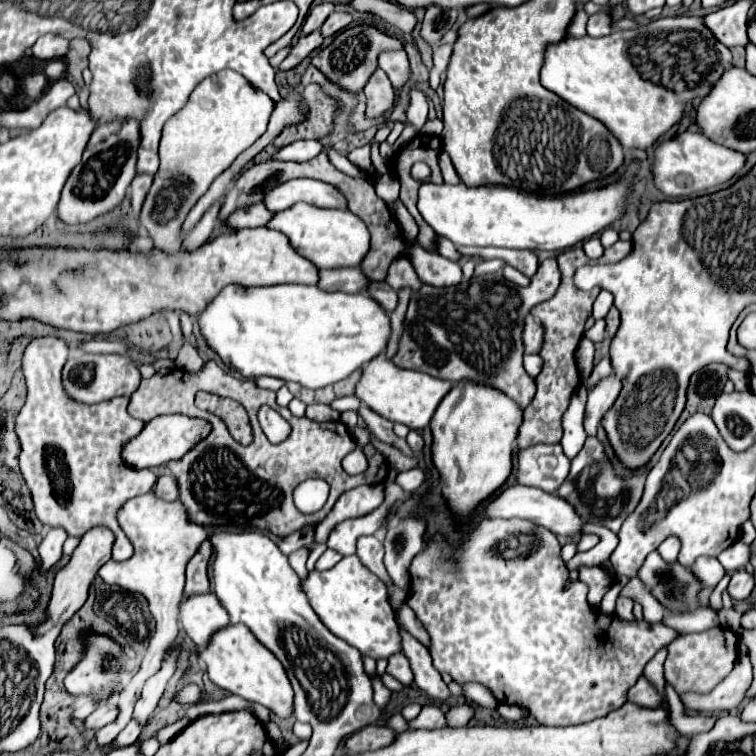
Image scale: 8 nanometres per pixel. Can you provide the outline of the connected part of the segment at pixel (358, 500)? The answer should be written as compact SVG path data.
M360 485L340 495L332 511L324 517L324 521L318 523L314 533L314 543L328 541L328 535L332 529L346 521L346 519L358 519L368 513L372 513L376 507L380 507L384 501L384 485Z

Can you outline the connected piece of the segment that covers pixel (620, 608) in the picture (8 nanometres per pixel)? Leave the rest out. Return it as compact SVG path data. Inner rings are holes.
M618 597L618 601L616 601L616 613L618 615L622 615L624 619L630 619L630 621L634 621L634 617L632 617L632 599L628 599L628 597Z

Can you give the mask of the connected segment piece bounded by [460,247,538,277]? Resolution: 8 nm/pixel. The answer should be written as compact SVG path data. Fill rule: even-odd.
M460 247L460 253L466 257L482 257L482 259L502 259L506 265L522 271L526 277L532 277L538 269L538 257L534 251L518 251L518 249L496 249L496 247Z

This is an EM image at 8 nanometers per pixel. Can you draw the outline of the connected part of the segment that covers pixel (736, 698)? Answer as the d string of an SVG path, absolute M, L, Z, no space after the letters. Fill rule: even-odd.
M738 657L732 673L710 695L682 695L686 712L734 711L742 705L746 691L752 685L752 665L748 657Z

